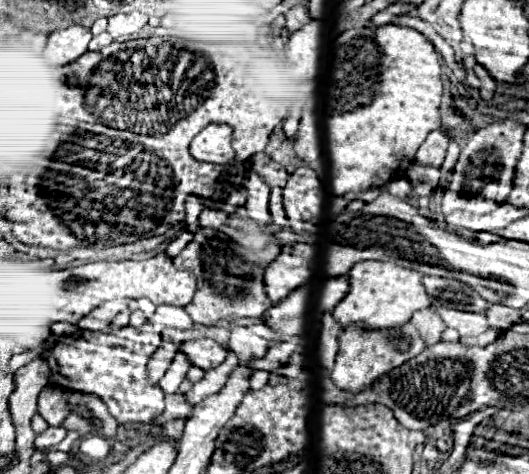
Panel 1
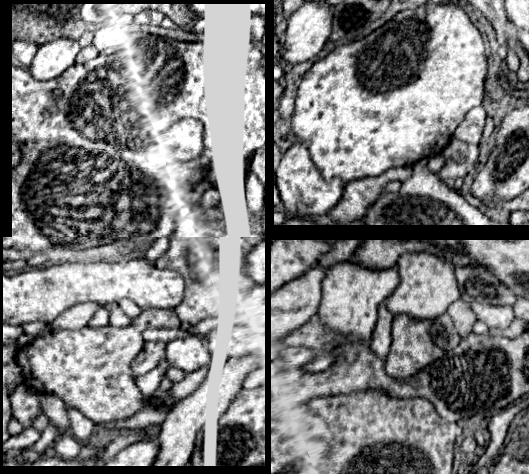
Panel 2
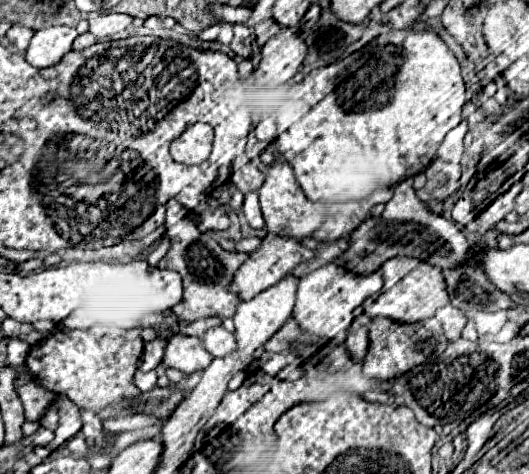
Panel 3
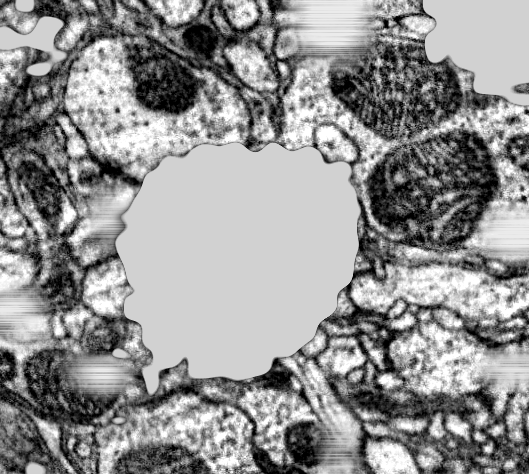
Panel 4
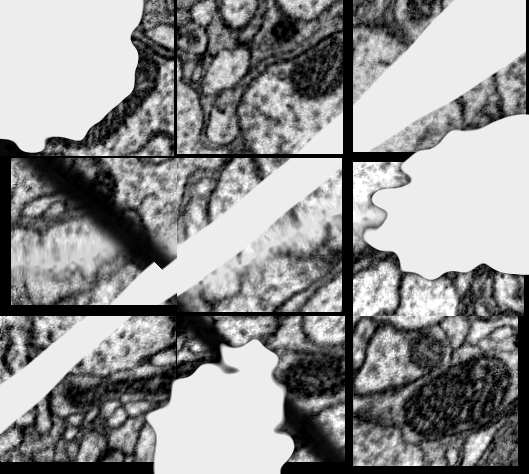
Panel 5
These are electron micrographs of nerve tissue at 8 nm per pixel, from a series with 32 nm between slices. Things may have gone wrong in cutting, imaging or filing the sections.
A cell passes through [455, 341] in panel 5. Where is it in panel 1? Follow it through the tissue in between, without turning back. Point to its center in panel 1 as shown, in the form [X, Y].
[430, 327]

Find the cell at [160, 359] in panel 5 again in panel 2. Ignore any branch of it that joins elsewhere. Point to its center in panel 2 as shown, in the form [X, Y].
[150, 382]

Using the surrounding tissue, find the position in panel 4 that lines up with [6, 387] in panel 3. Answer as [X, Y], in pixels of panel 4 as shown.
[522, 387]

